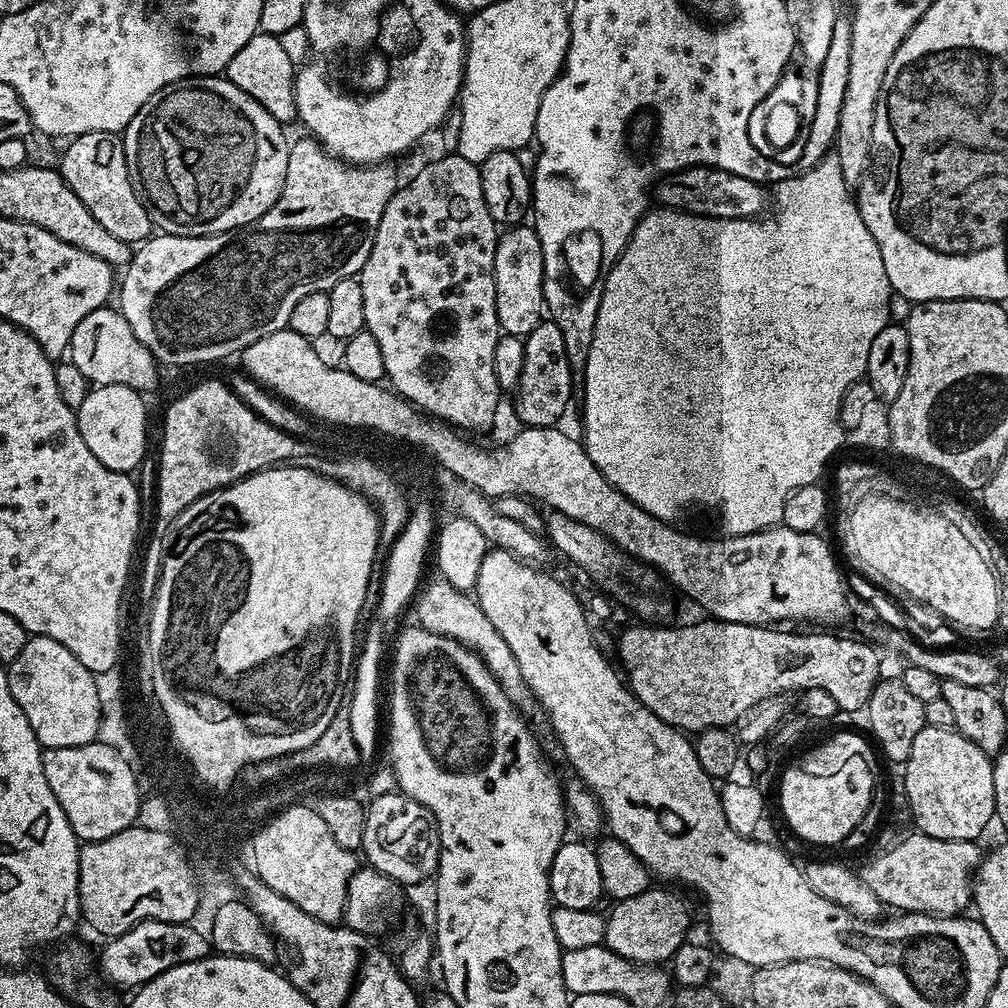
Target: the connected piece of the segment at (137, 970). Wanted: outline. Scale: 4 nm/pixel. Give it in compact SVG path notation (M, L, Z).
M143 920L142 923L135 924L122 935L109 939L100 956L98 952L99 975L117 989L135 990L174 966L206 958L210 954L209 937L205 933L203 936L198 929L192 927L191 923L175 924L157 920Z

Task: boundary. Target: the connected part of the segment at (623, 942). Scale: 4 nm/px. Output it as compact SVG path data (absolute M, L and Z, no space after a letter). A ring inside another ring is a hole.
M650 886L634 898L616 900L604 922L604 944L637 966L660 966L689 939L688 908L672 892Z

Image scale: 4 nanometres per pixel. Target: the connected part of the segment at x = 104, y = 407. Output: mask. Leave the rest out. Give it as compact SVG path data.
M101 384L93 387L86 394L86 402L75 409L76 425L82 434L82 442L90 446L90 454L115 472L135 473L135 468L144 460L144 451L148 448L148 412L144 409L144 400L139 391L130 386L118 386L117 384Z

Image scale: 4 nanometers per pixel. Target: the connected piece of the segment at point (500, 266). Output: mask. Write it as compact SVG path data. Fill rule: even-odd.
M512 226L499 233L494 254L496 313L500 330L506 336L529 336L545 315L544 259L542 242L531 226Z

